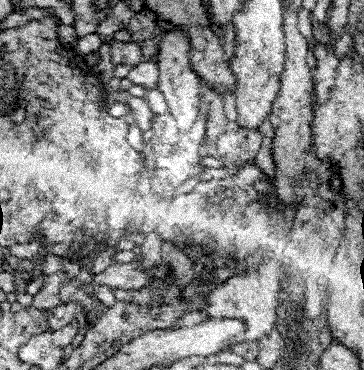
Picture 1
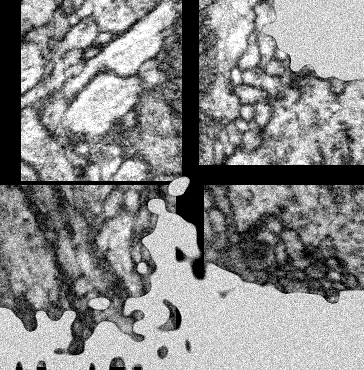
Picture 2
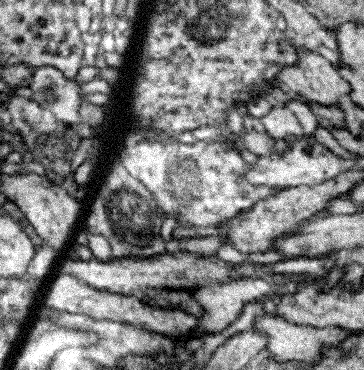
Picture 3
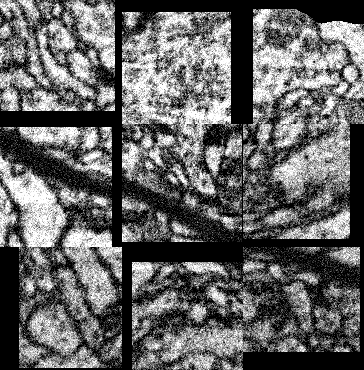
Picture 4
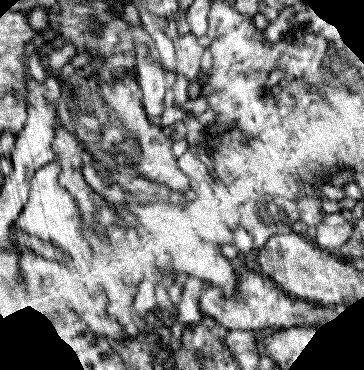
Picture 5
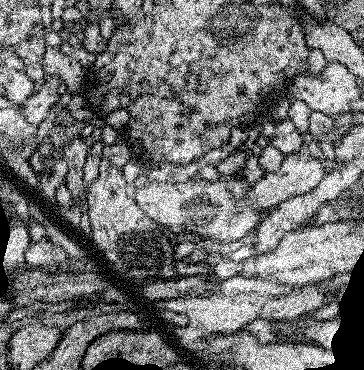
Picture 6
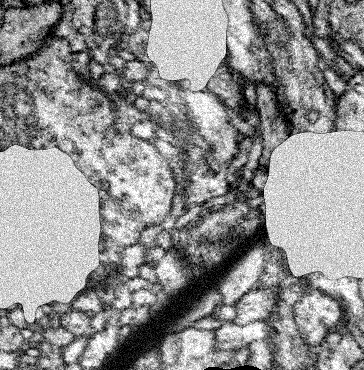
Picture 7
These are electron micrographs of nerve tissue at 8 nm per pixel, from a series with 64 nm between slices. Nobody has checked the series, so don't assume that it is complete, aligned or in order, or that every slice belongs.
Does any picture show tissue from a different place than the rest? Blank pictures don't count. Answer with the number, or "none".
none

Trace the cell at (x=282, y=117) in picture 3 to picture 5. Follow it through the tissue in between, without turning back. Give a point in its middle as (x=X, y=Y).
(x=333, y=231)

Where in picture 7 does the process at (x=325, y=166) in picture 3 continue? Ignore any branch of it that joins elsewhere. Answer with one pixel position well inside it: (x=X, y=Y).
(x=211, y=120)

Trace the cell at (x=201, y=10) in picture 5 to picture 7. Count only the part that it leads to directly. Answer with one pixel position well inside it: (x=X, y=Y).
(x=77, y=321)

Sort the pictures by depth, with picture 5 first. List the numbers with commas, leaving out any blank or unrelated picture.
5, 4, 2, 7, 1, 6, 3

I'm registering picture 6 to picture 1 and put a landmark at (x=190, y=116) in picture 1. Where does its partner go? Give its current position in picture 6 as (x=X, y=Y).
(x=240, y=212)

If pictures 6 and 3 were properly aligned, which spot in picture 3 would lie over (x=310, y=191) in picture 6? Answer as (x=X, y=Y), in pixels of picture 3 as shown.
(x=317, y=183)

